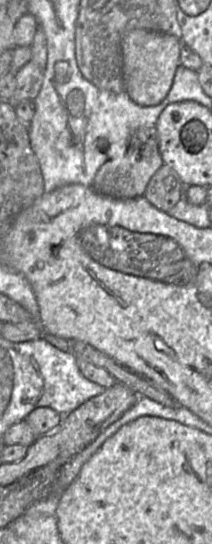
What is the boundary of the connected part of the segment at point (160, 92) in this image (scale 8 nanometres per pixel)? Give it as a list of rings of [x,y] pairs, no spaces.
[[[135,29],[122,39],[123,81],[125,92],[139,106],[159,105],[169,93],[177,67],[180,65],[181,40],[155,31]]]

